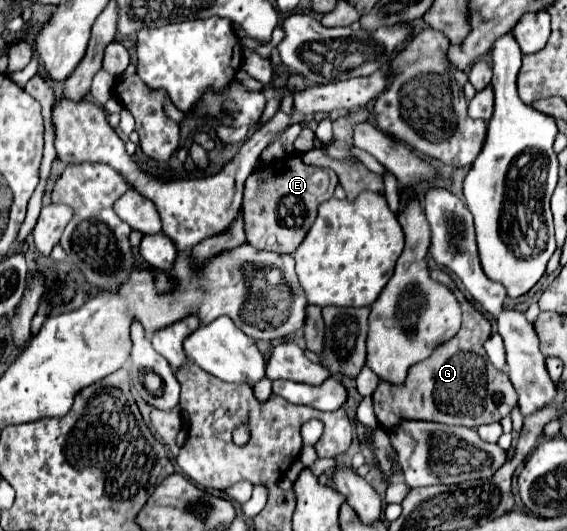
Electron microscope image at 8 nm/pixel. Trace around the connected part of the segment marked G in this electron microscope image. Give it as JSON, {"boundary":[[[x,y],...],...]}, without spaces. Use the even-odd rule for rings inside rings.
{"boundary":[[[431,271],[435,281],[451,287],[455,297],[463,307],[463,325],[455,337],[445,341],[435,353],[413,365],[409,369],[407,381],[403,387],[387,385],[379,381],[377,391],[373,393],[373,405],[377,421],[383,429],[393,431],[401,425],[401,421],[435,421],[445,425],[463,425],[463,427],[479,427],[483,423],[501,421],[511,415],[517,407],[517,393],[507,377],[507,373],[497,371],[483,349],[483,343],[491,335],[489,321],[465,299],[465,295],[457,289],[453,279],[443,271]]]}

